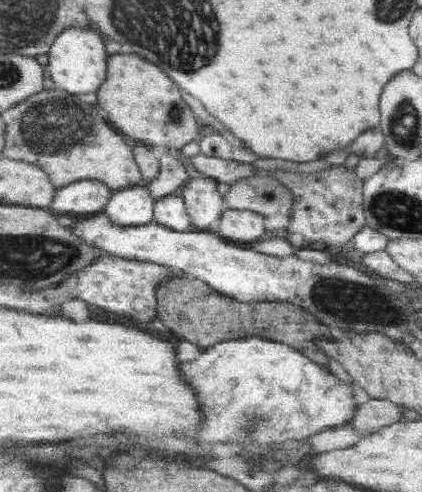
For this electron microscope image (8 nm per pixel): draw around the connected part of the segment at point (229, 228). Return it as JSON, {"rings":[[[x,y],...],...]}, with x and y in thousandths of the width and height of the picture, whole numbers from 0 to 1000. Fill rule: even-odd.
{"rings":[[[540,421],[519,449],[521,478],[555,490],[602,490],[616,478],[633,478],[623,459],[623,441],[585,425]]]}

